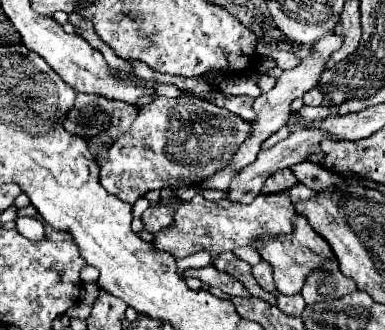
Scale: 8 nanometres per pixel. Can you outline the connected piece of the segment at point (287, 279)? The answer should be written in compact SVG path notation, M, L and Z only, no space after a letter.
M295 214L295 230L291 234L263 236L263 238L259 238L259 242L255 242L253 248L259 252L261 260L271 264L273 280L277 284L277 290L281 294L287 294L287 296L299 294L301 288L303 288L305 276L311 274L319 262L333 256L333 250L329 248L329 244L309 226L309 222L307 222L307 218L303 214Z

